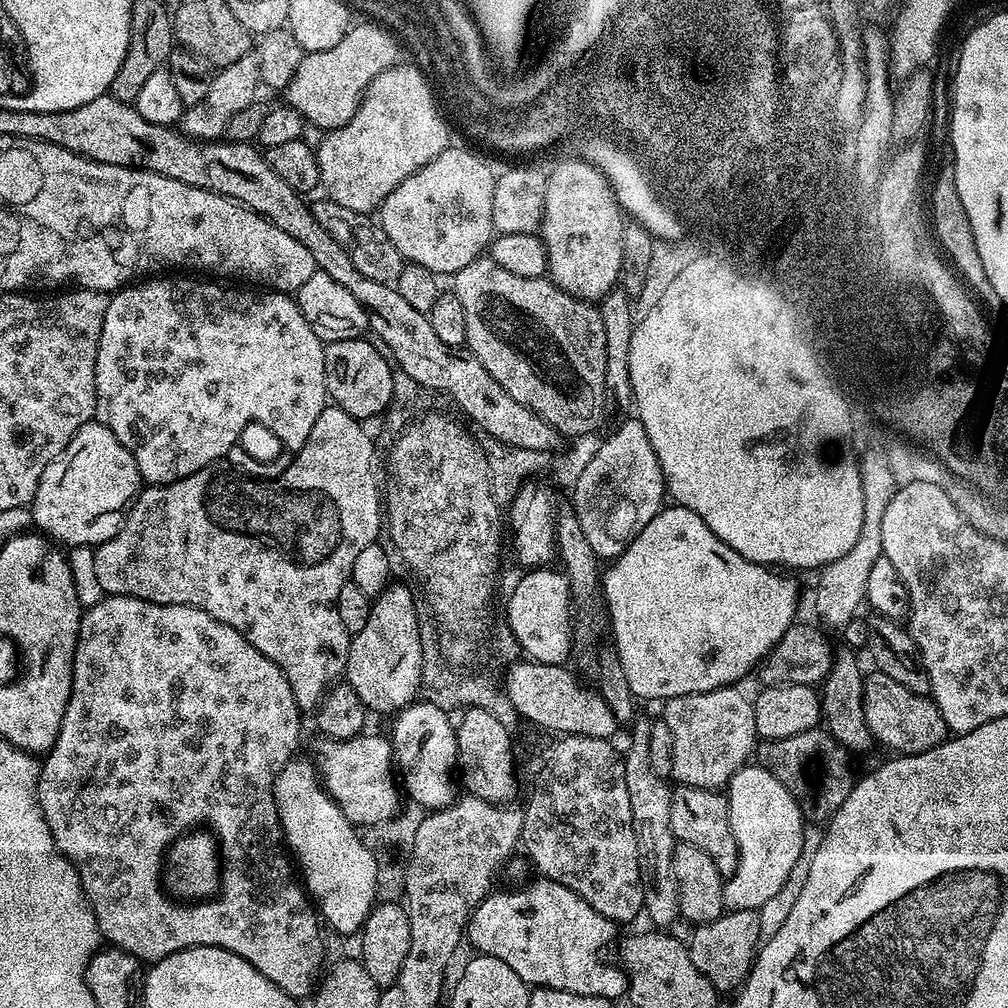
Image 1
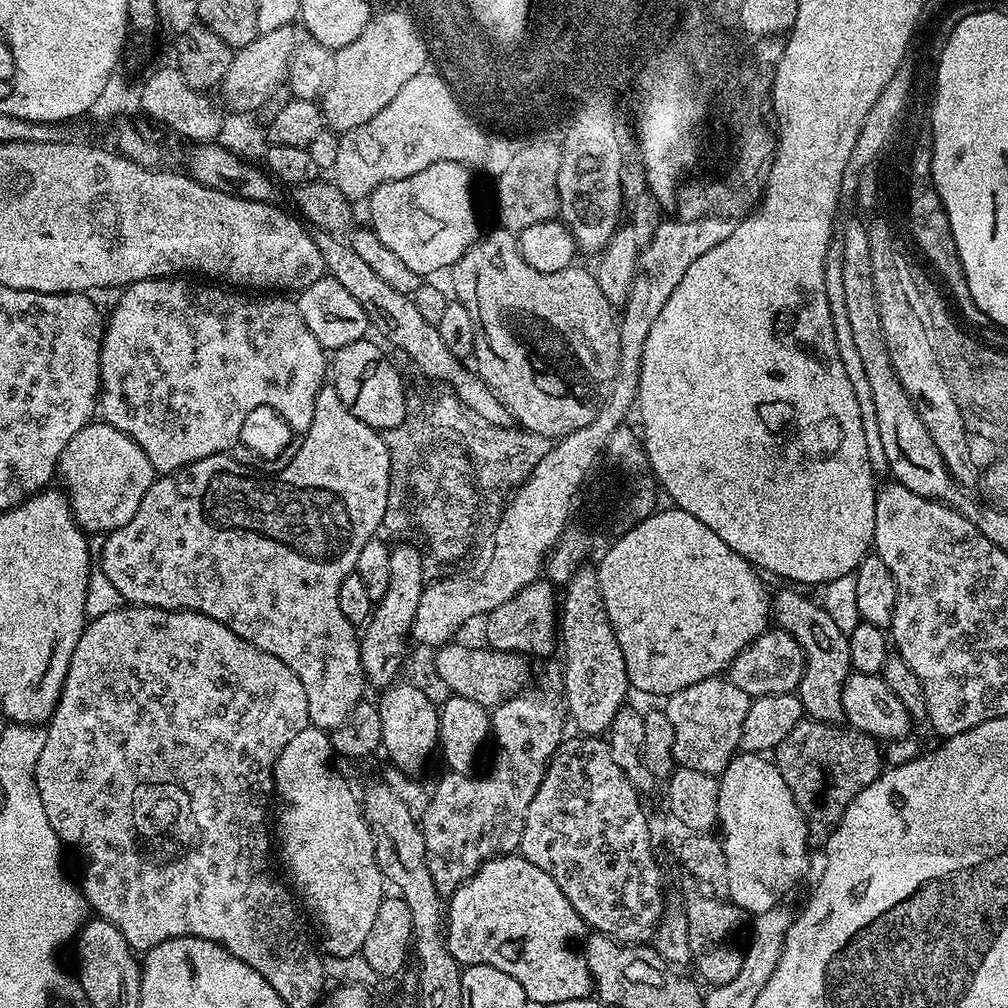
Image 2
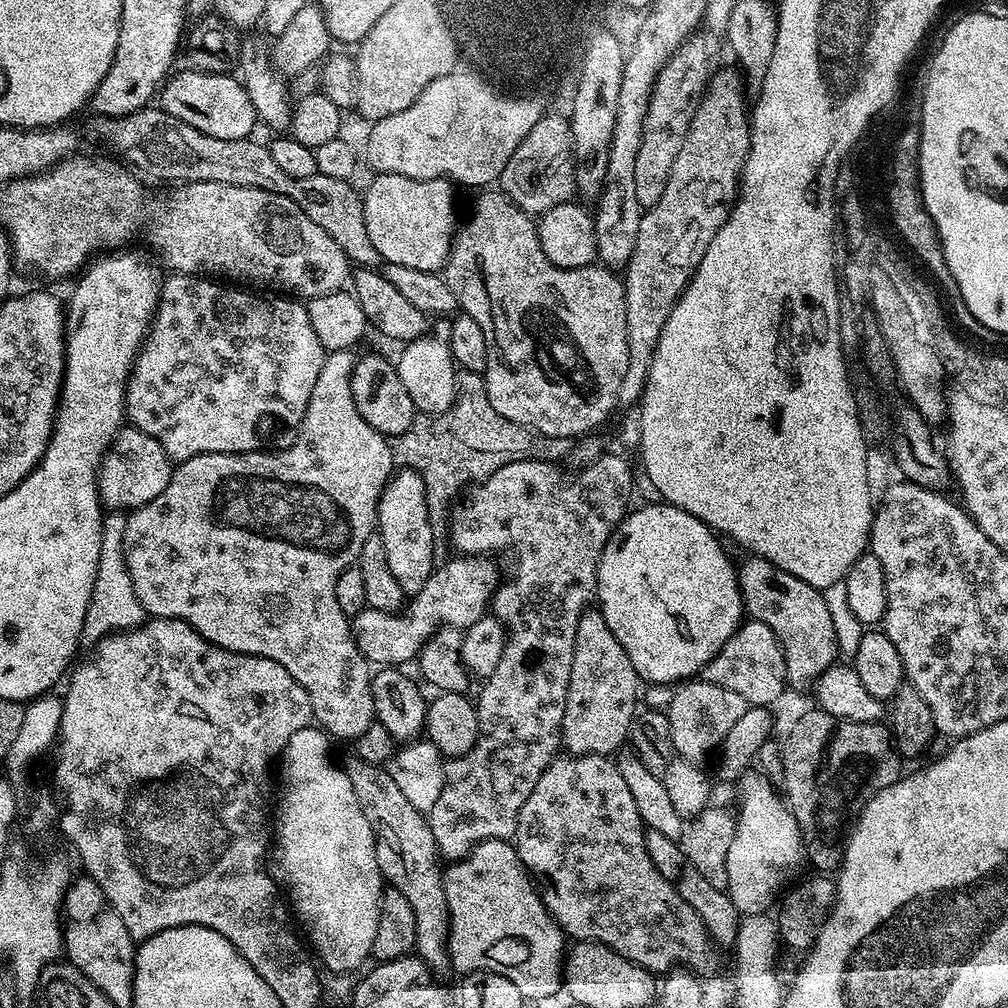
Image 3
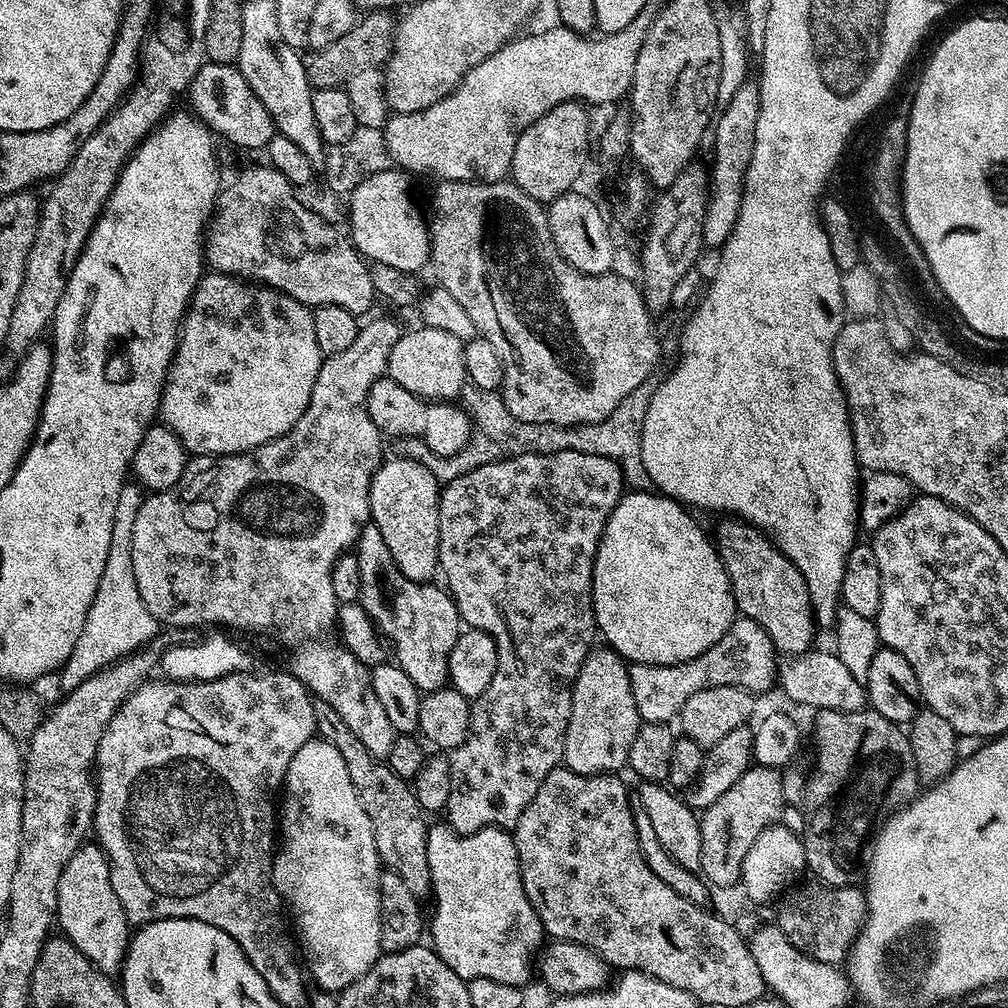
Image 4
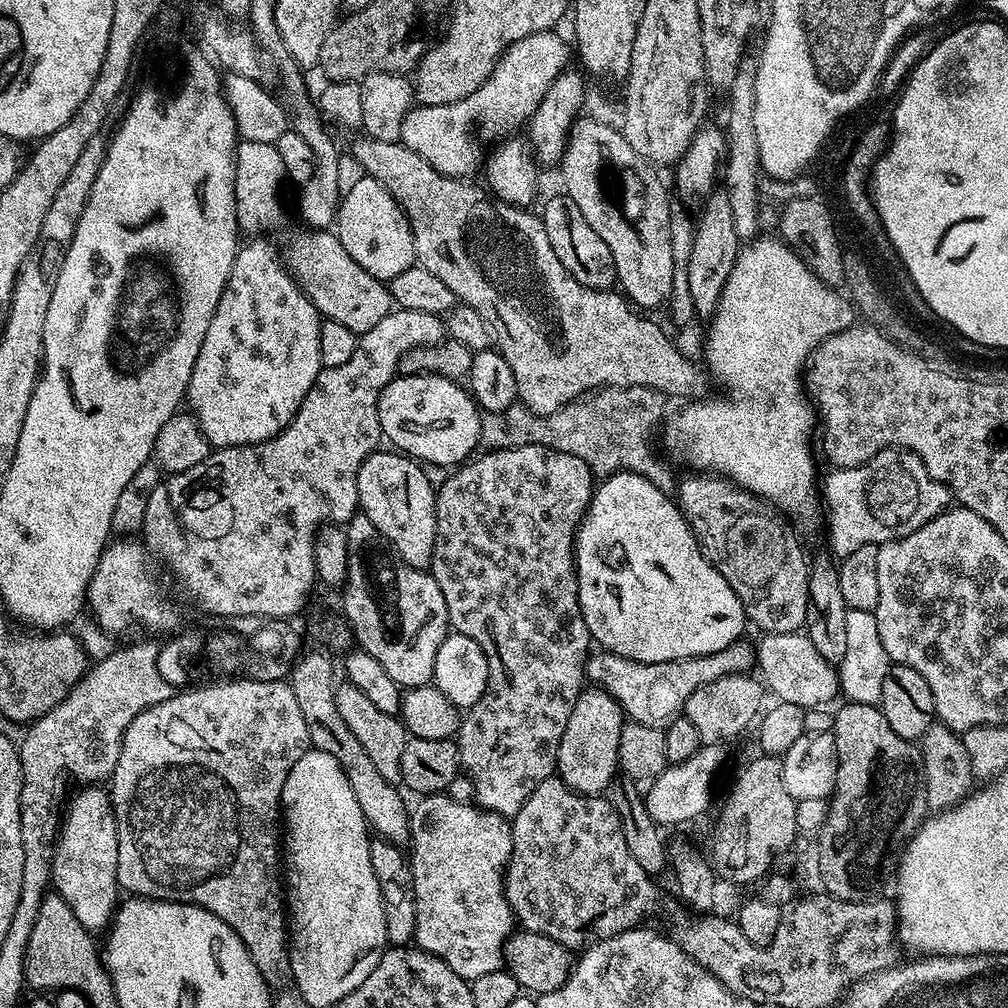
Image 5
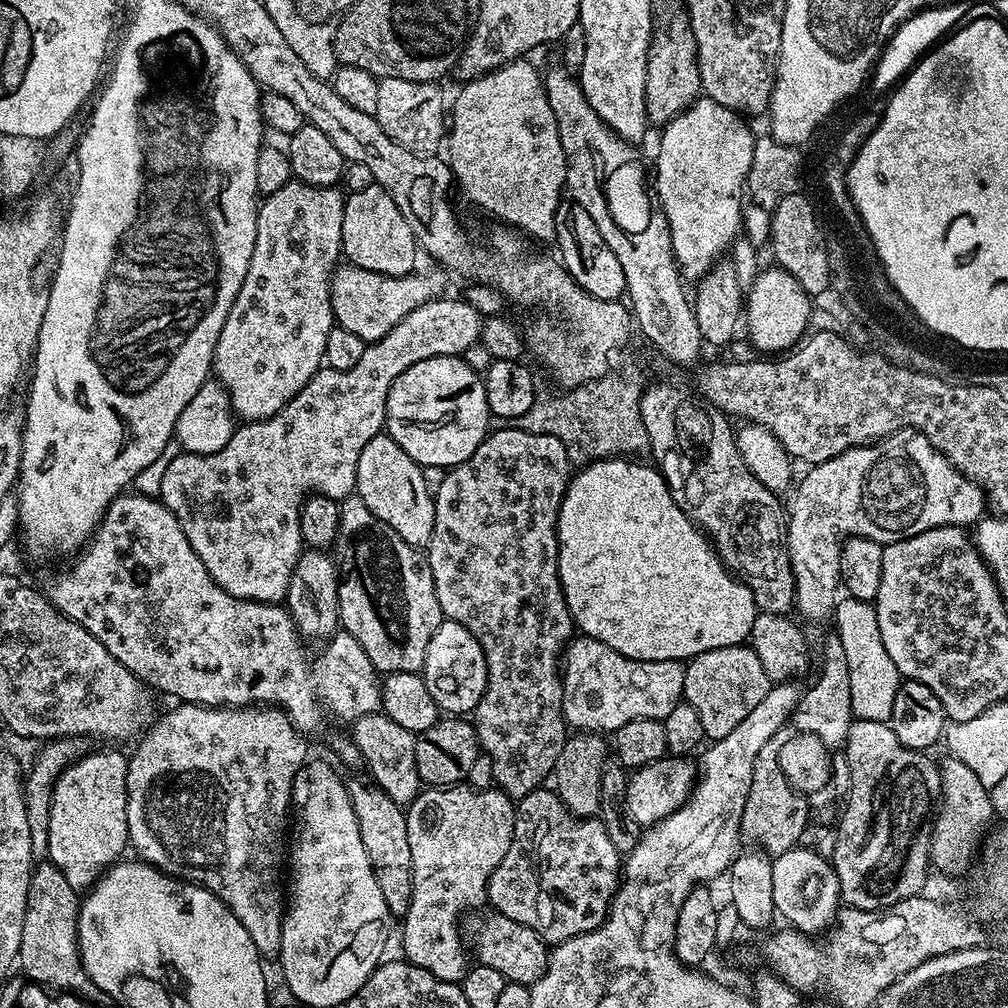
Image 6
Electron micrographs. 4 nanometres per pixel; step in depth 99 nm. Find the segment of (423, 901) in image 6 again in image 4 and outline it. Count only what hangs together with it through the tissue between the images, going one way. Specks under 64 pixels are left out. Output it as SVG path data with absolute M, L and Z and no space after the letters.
M440 822L440 824L436 825L433 823L429 827L428 837L426 838L426 858L430 862L430 882L432 883L430 896L431 899L436 899L436 913L430 916L430 936L432 932L430 944L434 951L442 958L442 962L446 962L446 966L450 966L450 970L454 970L454 974L458 974L466 982L474 978L490 978L494 982L506 982L507 984L524 986L524 983L531 976L533 979L534 961L537 959L538 953L545 943L546 933L542 922L538 918L538 914L534 910L534 906L530 902L530 898L526 898L524 893L522 874L520 873L520 859L518 858L518 850L516 849L513 833L503 828L490 827L478 830L469 836L459 836L447 822Z

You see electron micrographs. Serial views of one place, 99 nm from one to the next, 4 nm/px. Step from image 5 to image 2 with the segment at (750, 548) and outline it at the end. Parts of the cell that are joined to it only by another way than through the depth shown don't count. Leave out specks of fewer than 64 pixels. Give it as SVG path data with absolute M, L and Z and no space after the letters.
M784 586L777 596L771 597L770 616L775 627L789 632L798 642L798 646L802 646L804 673L800 679L798 695L804 707L805 717L823 724L840 726L845 723L842 690L844 683L853 673L849 633L838 630L834 618L826 614L823 603L816 601L815 604L810 597L803 596L800 592L803 591L792 586Z

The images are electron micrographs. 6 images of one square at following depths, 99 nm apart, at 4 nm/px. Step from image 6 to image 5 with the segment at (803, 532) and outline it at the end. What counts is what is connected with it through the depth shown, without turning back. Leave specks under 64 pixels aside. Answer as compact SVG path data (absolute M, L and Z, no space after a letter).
M899 446L874 454L874 458L862 462L862 466L838 468L829 473L822 480L822 512L828 515L828 544L836 558L854 554L858 546L879 546L906 534L914 534L914 530L926 526L930 518L942 514L950 504L948 485L930 478L922 458Z

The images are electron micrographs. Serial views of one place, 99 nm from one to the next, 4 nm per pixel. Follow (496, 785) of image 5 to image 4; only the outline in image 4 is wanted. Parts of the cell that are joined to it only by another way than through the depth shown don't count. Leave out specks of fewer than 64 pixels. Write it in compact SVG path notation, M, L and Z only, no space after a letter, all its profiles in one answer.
M562 450L550 454L526 452L511 456L498 462L490 462L486 466L478 466L449 484L443 485L440 493L440 521L438 522L438 569L439 575L444 575L443 583L451 596L461 621L469 629L490 634L496 647L496 669L494 678L490 678L490 686L482 690L482 694L471 701L470 726L466 738L458 747L451 749L447 757L450 772L450 796L446 807L446 822L459 836L469 836L483 828L515 829L526 806L538 794L538 786L546 782L546 774L550 770L561 767L564 759L564 739L566 726L570 722L572 709L572 691L578 678L578 670L582 670L582 662L594 647L598 629L596 615L592 609L592 567L598 554L600 535L604 533L606 522L618 506L621 496L626 491L624 472L610 458L602 458L602 454L582 454L578 450Z

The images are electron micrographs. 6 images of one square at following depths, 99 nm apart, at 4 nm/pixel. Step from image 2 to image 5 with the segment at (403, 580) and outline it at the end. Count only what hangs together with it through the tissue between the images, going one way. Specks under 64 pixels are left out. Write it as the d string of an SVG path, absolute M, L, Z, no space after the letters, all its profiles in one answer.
M396 450L371 452L358 470L359 511L388 539L392 549L415 568L427 569L432 563L434 538L436 537L436 493L437 489L426 478L423 467L413 457Z

